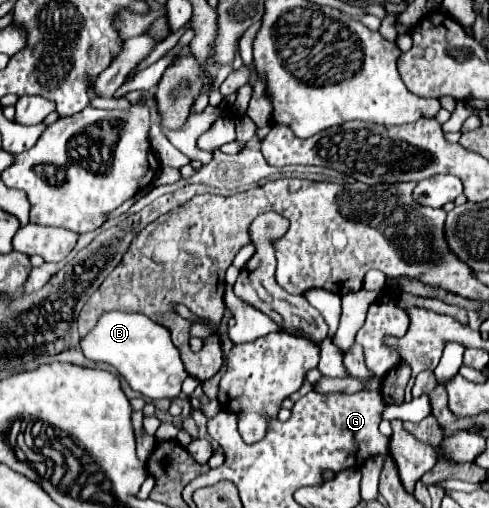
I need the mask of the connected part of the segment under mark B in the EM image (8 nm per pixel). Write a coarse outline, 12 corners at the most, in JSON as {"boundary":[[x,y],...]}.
{"boundary":[[105,312],[79,340],[147,400],[189,376],[169,330]]}

